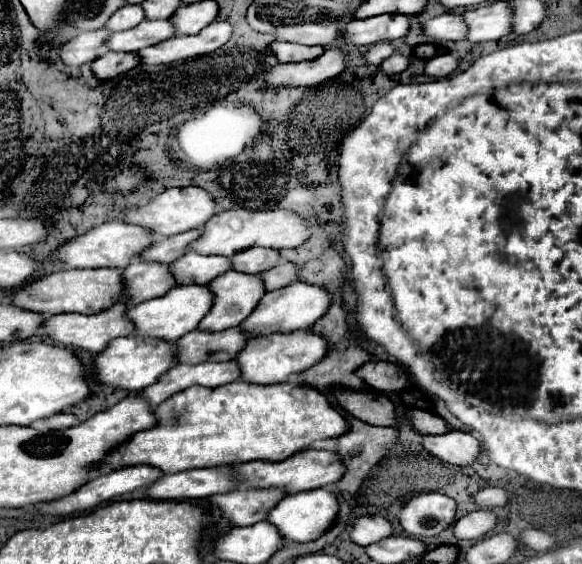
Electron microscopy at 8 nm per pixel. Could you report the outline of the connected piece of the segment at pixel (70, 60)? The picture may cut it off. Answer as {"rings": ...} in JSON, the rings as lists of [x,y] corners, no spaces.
{"rings":[[[96,30],[96,32],[82,32],[80,36],[68,40],[60,48],[60,58],[68,66],[82,66],[96,60],[96,50],[104,46],[104,40],[110,36],[108,30]]]}

